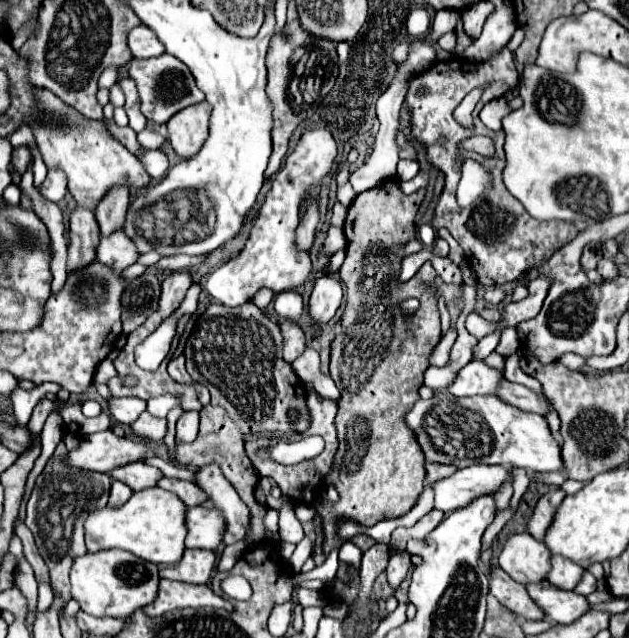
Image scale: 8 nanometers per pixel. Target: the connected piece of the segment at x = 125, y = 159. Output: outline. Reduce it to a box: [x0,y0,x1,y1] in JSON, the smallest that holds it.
[32,89,152,211]

